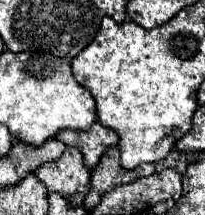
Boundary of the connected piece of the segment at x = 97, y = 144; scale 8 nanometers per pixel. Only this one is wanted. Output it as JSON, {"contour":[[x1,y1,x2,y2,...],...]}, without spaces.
{"contour":[[93,123,93,127,85,129,85,131,71,131,71,129,63,129,59,131,59,135,55,135,59,141,63,141,65,145,75,145,81,149,83,157,85,157,85,165,89,169,93,169,103,151,111,145,117,145,119,135,107,127,103,127,101,123]]}

